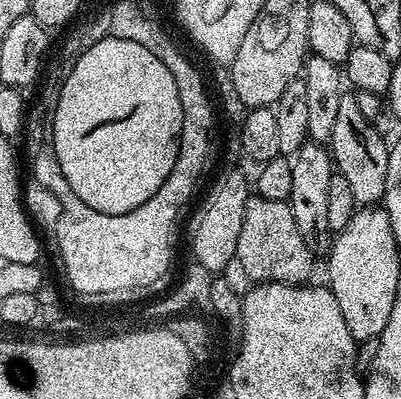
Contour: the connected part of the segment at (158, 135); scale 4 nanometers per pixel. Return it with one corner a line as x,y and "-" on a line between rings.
105,37
99,43
92,45
82,56
73,60
71,67
74,68
67,73
62,88
58,87
56,91
56,133
58,135
56,142
58,142
58,155
62,155
62,167
66,167
68,185
72,189
72,193
78,191
78,197
84,201
84,205
88,205
100,213
109,215
128,213
132,209
144,205
144,201
148,201
148,197
152,197
152,193
156,193
156,189
160,189
160,185
164,185
164,181
168,181
168,173
172,173
172,165
176,165
178,135
182,131
184,109
180,105
180,96
176,93
175,79
172,78
171,73
168,73
167,66
143,46
136,45
135,41
118,40
111,37

